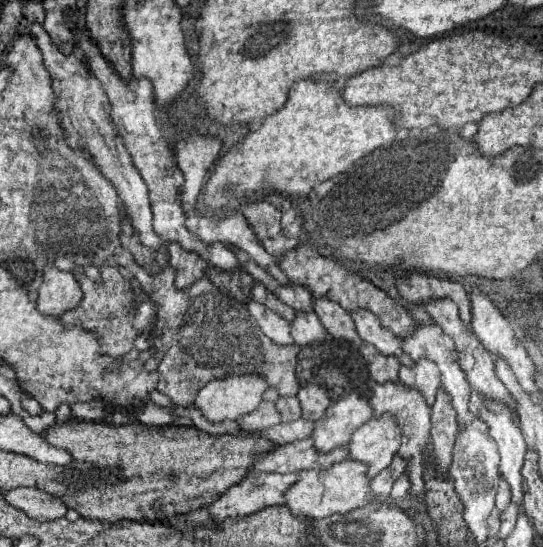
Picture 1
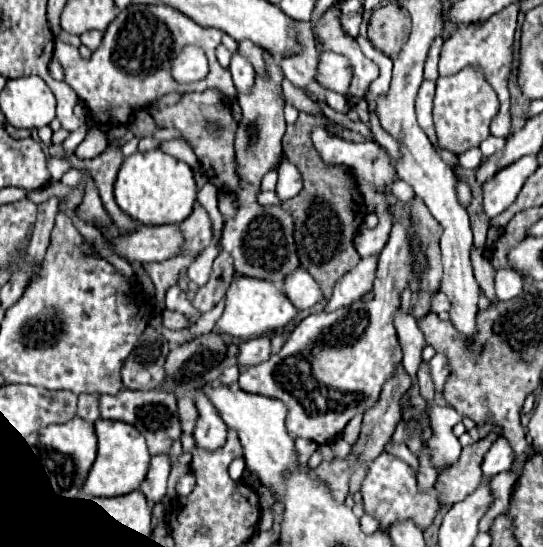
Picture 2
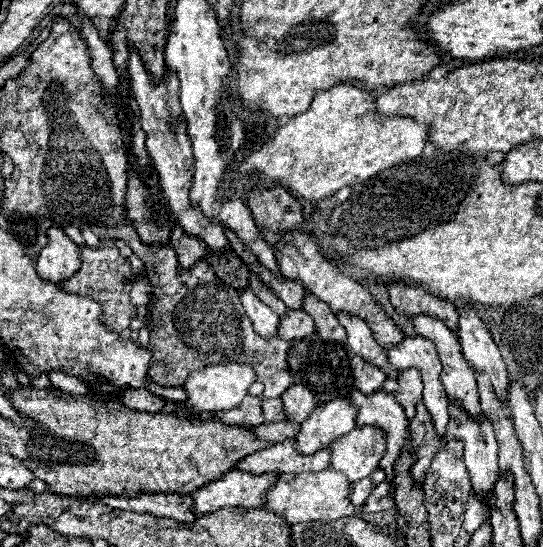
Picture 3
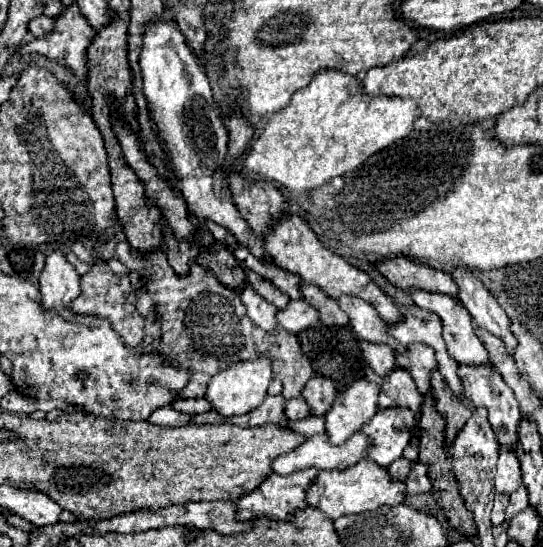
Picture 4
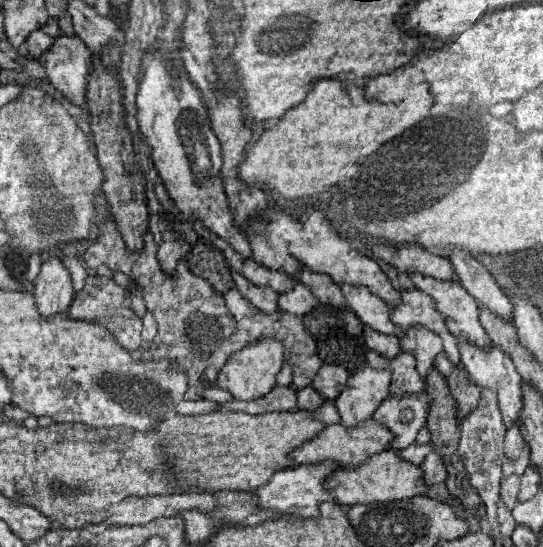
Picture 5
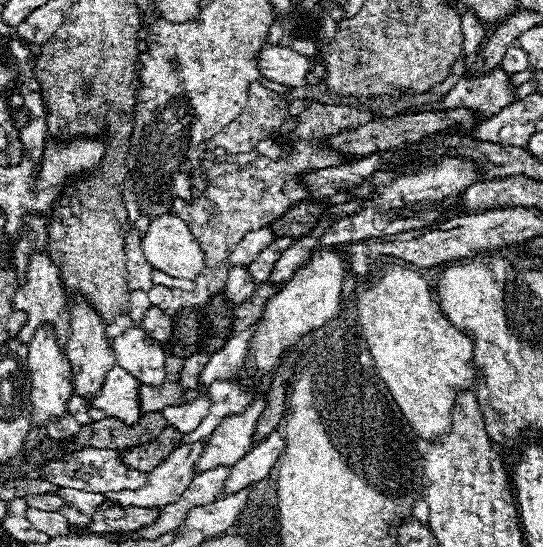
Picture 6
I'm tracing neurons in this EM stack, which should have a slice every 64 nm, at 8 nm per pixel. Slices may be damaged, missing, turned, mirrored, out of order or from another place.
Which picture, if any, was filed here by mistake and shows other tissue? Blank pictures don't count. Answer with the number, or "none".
2

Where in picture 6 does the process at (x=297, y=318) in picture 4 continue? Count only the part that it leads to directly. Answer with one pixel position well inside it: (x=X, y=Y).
(x=239, y=286)

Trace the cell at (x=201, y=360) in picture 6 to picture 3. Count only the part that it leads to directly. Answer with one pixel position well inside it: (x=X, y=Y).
(x=370, y=380)

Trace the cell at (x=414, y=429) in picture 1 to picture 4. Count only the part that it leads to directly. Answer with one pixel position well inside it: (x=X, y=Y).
(x=397, y=390)

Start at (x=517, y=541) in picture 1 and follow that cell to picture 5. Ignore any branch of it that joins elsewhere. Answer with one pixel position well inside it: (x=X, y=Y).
(x=534, y=513)

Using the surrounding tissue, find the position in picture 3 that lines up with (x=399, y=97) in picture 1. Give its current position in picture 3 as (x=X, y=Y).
(x=422, y=116)

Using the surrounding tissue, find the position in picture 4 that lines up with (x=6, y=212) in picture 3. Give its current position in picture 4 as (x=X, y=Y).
(x=0, y=249)

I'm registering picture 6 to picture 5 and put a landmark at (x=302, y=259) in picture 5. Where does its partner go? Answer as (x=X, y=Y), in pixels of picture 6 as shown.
(x=275, y=297)

